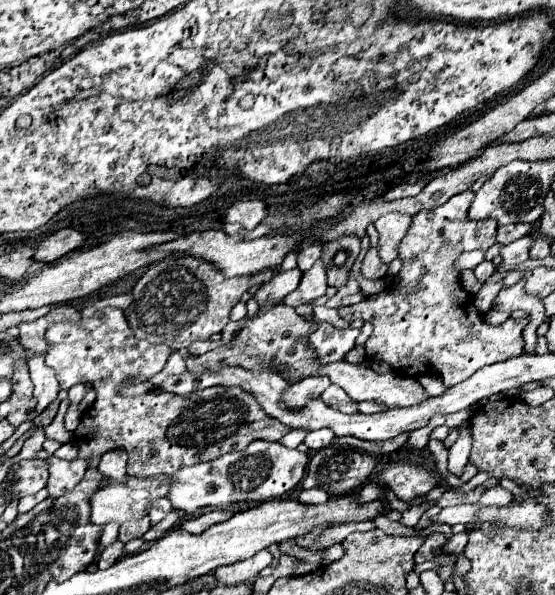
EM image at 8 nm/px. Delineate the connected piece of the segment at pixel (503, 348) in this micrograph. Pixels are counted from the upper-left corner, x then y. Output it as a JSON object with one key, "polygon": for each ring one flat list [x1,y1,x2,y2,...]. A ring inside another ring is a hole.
{"polygon":[[466,190,456,196,452,196,446,204,422,210,420,214,414,216,412,226,408,228,406,236,398,244,398,258,402,260,402,270,400,278,402,282,396,284,390,290,384,290,378,296,368,296,362,302,354,306,340,306,338,314,344,320,366,320,374,326,372,336,366,342,366,356,368,360,378,360,390,364,398,374,410,376,410,378,420,378,420,376,436,376,444,382,446,388,464,382,468,376,472,376,476,370,508,360,512,356,524,354,524,342,522,342,522,330,528,326,528,318,514,320,510,318,508,322,500,326,492,326,484,320,484,316,472,306,472,296,460,286,460,274,454,270,454,260,466,252,466,250,488,250,490,246,496,244,496,228,498,222,488,218,488,220,470,220,468,218,468,208,474,200,474,192],[422,268,426,268,426,276,420,280,418,286,424,286,412,294,408,294,408,284,420,278]]}

